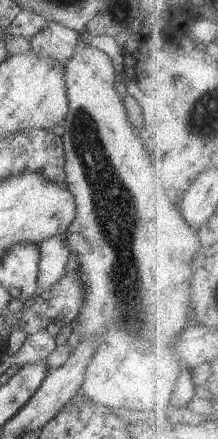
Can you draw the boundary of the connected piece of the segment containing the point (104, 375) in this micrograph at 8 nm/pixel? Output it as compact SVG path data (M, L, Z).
M85 47L79 54L74 54L64 65L64 77L65 77L65 86L66 86L66 95L67 100L69 101L69 108L68 113L64 117L61 122L61 125L64 128L64 135L62 136L64 142L64 151L65 151L65 180L63 184L73 193L76 202L76 215L73 219L73 222L69 225L69 228L66 230L66 247L70 250L70 254L72 256L77 256L79 259L79 268L78 268L78 276L82 280L82 284L84 285L84 301L82 302L81 308L78 310L77 316L72 320L72 322L67 326L66 331L68 332L75 332L75 334L79 334L80 342L87 341L92 337L96 337L98 348L95 352L93 352L92 359L89 360L88 364L86 365L86 371L84 374L84 381L81 385L81 393L85 396L85 398L89 399L90 401L95 402L95 404L107 407L108 409L118 410L120 413L128 414L132 417L137 416L145 416L148 410L169 410L169 406L171 406L171 398L173 398L173 394L176 394L177 382L180 382L179 378L182 375L182 372L185 368L191 368L189 364L185 364L184 360L180 357L180 354L175 352L175 348L177 346L178 340L181 338L181 334L189 327L189 324L193 325L193 322L196 323L196 308L194 307L194 290L193 290L193 281L196 275L195 270L195 259L196 256L199 254L201 245L201 238L199 238L199 232L196 228L193 228L189 221L185 218L184 212L181 212L182 207L181 205L177 206L173 199L167 194L167 188L163 186L163 182L161 182L161 186L155 186L155 182L149 182L149 156L141 156L141 144L139 144L139 138L133 134L133 126L131 126L131 122L127 120L127 112L125 112L125 94L122 92L120 86L120 77L115 74L115 70L113 69L113 64L111 63L111 59L109 55L107 55L104 51L100 49L96 49L95 47Z

